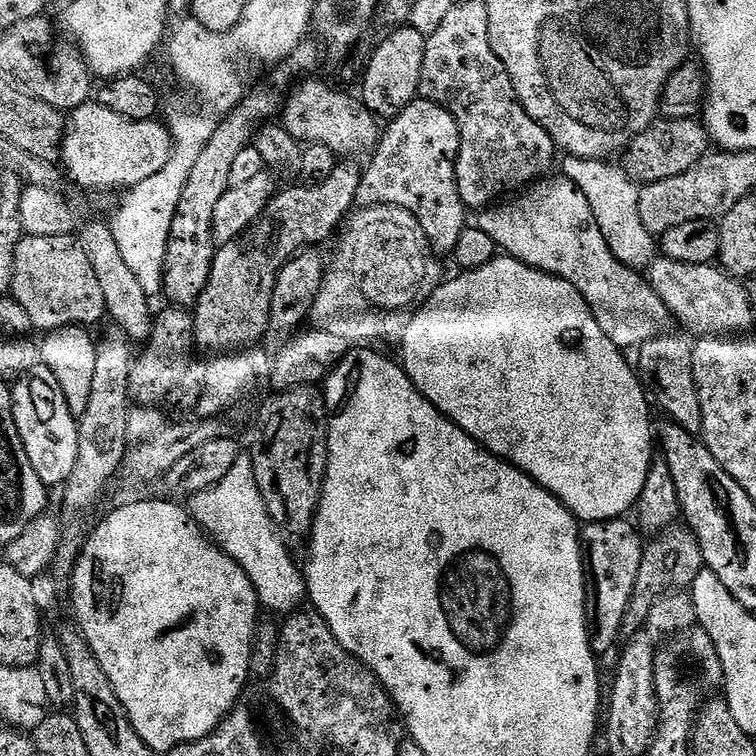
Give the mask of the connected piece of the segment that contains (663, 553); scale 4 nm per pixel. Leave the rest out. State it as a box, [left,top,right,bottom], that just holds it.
[621,526,705,638]

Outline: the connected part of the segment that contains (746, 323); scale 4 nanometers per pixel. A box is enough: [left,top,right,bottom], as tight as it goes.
[662,256,754,338]

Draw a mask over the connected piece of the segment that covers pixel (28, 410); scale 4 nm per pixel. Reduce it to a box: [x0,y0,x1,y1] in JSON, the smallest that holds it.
[11,366,81,486]

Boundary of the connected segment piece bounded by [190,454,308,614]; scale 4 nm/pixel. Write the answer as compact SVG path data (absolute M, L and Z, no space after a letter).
M241 454L234 463L233 469L222 478L220 482L205 492L199 492L191 497L190 515L205 533L214 541L216 547L220 548L231 556L232 561L239 566L250 578L250 582L256 591L256 599L261 605L264 604L272 612L284 612L291 614L301 611L308 595L308 583L304 581L304 573L301 565L292 561L284 540L280 537L281 529L272 521L266 510L266 502L262 502L262 494L258 490L258 482L254 478L254 466L252 457L248 454Z

